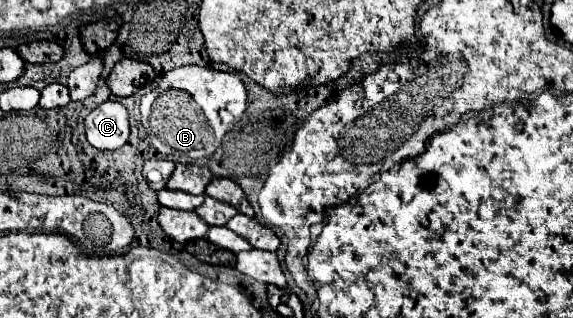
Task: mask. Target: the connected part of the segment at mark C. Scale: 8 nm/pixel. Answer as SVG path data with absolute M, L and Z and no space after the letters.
M117 100L99 104L85 118L87 140L97 150L117 150L129 138L129 114Z

